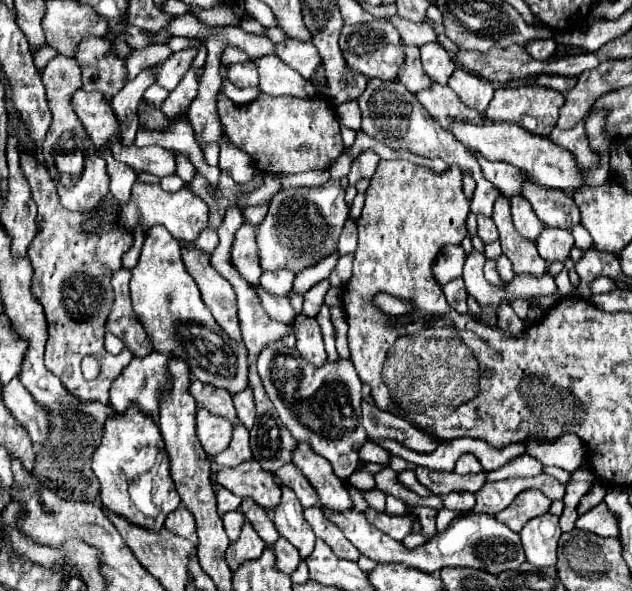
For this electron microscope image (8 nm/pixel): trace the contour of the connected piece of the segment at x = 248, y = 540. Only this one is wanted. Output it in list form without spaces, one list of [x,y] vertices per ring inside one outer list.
[[[246,521],[242,527],[242,535],[236,543],[230,543],[228,551],[226,551],[226,561],[228,567],[234,571],[238,569],[238,565],[242,565],[242,561],[252,561],[258,559],[264,551],[266,543],[258,537],[258,533],[254,531],[254,527]]]

